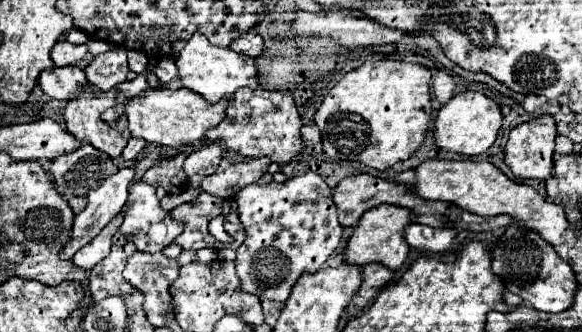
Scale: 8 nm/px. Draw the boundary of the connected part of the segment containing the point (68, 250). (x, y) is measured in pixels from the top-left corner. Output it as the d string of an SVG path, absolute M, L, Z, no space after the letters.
M125 167L115 175L107 177L107 181L87 195L87 207L75 215L71 241L61 249L63 259L73 259L73 255L93 241L95 235L121 211L127 201L127 187L133 181L135 169Z

